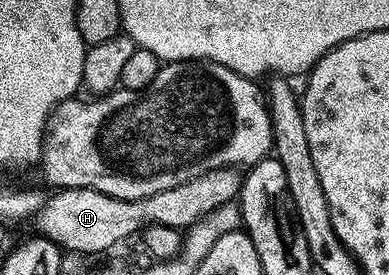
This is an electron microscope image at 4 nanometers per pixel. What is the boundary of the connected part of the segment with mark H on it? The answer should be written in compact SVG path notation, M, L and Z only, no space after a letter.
M240 165L219 166L189 181L163 189L151 197L137 201L121 201L120 198L105 196L89 188L59 188L51 199L44 201L33 215L39 225L38 233L48 238L64 251L80 256L94 250L107 250L118 238L126 234L138 235L151 224L167 225L180 230L196 225L207 213L234 201L243 187L243 170Z

